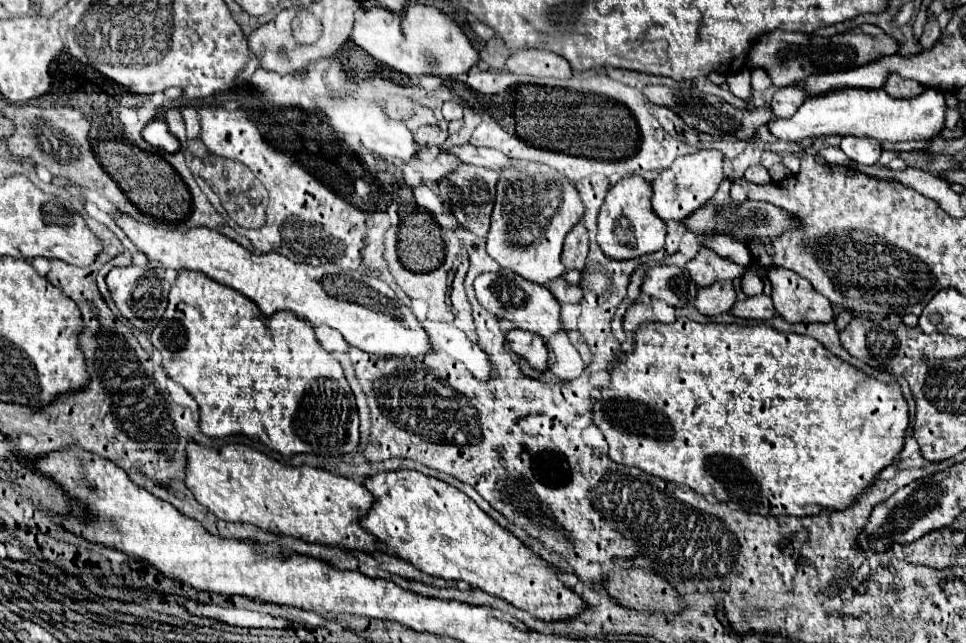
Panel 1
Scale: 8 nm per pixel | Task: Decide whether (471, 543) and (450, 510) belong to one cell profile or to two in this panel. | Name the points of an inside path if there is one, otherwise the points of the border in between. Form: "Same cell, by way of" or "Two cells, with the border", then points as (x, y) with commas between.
Same cell, by way of (467, 524)

